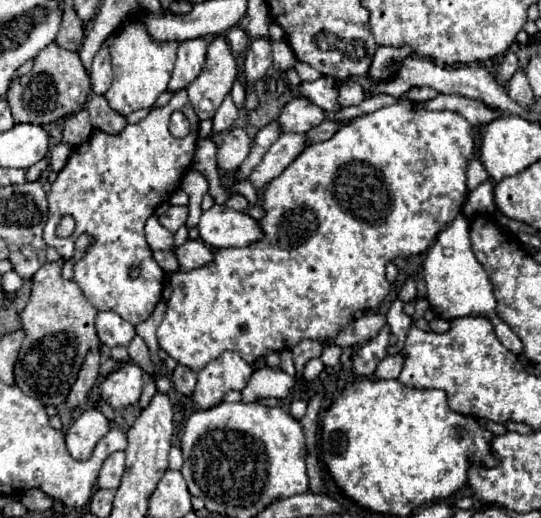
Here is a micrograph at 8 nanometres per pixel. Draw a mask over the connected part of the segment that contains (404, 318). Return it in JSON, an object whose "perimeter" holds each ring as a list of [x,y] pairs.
{"perimeter":[[[397,298],[386,313],[387,323],[390,323],[391,332],[398,337],[398,342],[394,346],[388,346],[388,354],[402,352],[409,330],[409,323],[412,323],[411,318],[403,312],[404,304],[402,303]]]}

